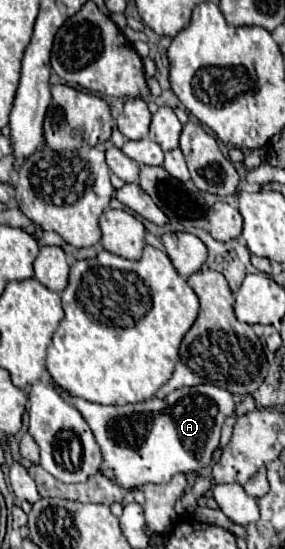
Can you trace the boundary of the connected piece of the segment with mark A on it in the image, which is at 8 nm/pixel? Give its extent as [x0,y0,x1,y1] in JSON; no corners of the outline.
[69,384,235,490]

